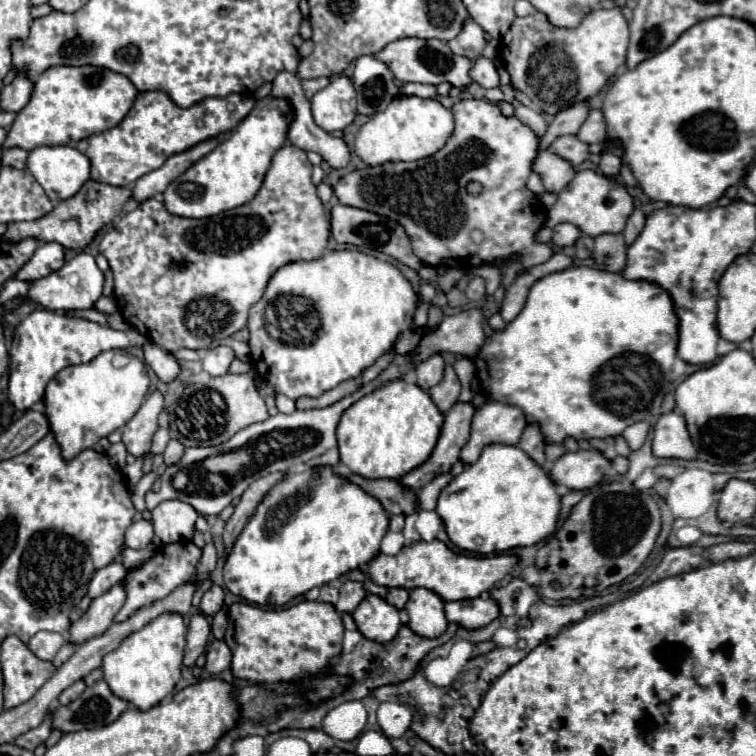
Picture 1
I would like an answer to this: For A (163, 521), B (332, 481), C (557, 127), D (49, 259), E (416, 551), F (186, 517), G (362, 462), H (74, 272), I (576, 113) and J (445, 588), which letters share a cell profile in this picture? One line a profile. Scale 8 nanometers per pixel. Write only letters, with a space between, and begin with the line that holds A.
A F
B
C I
D
E J
G
H

